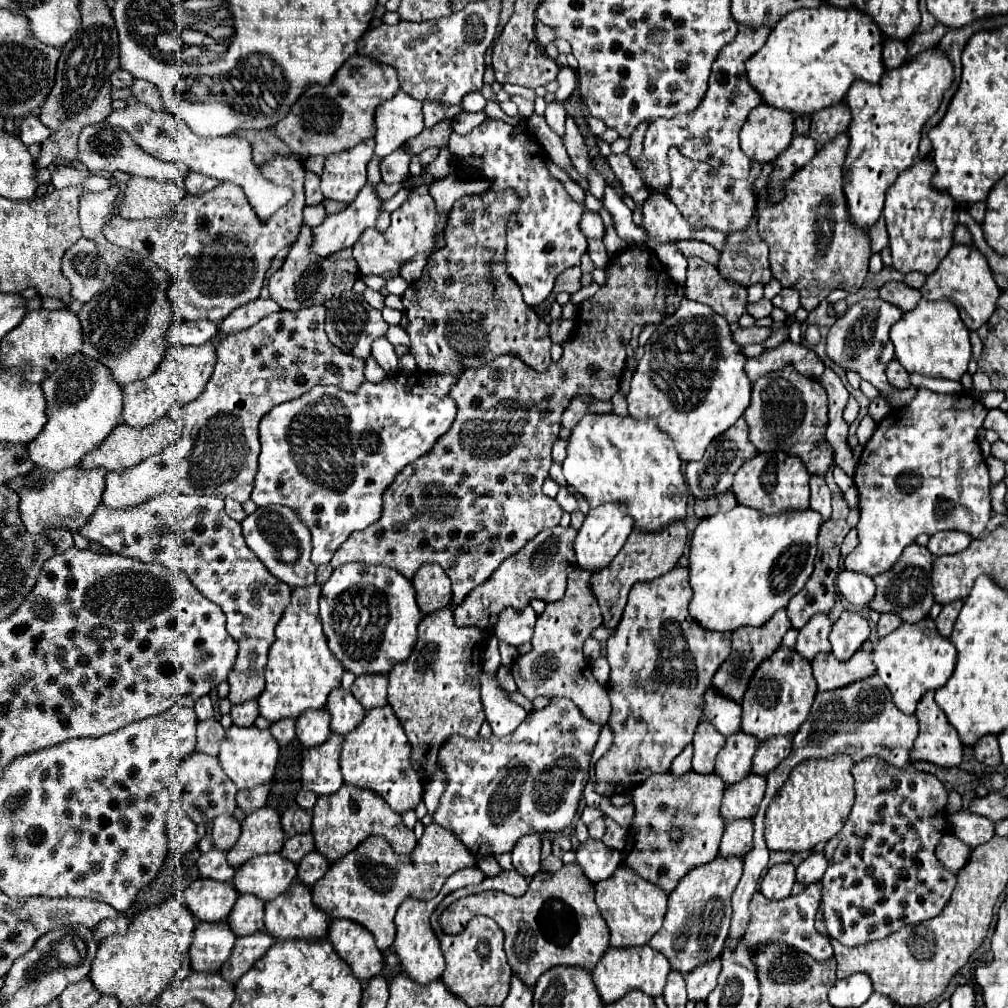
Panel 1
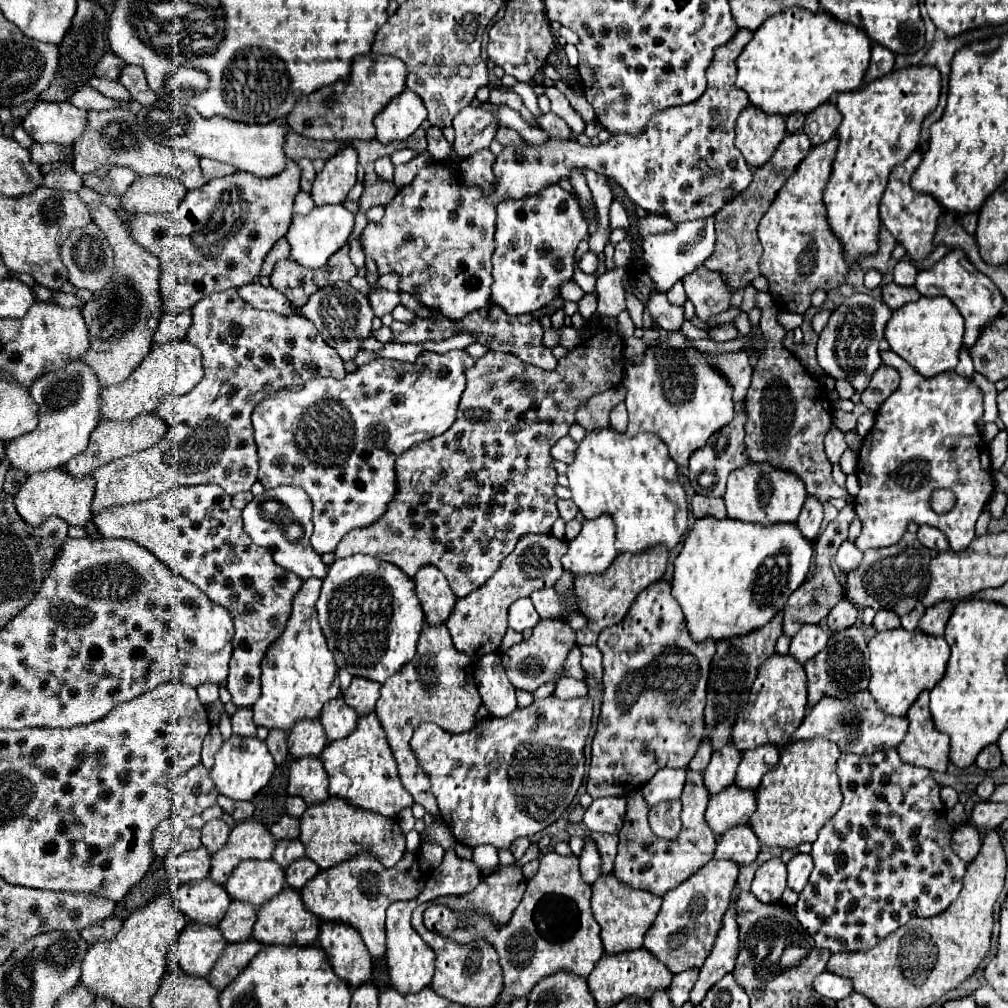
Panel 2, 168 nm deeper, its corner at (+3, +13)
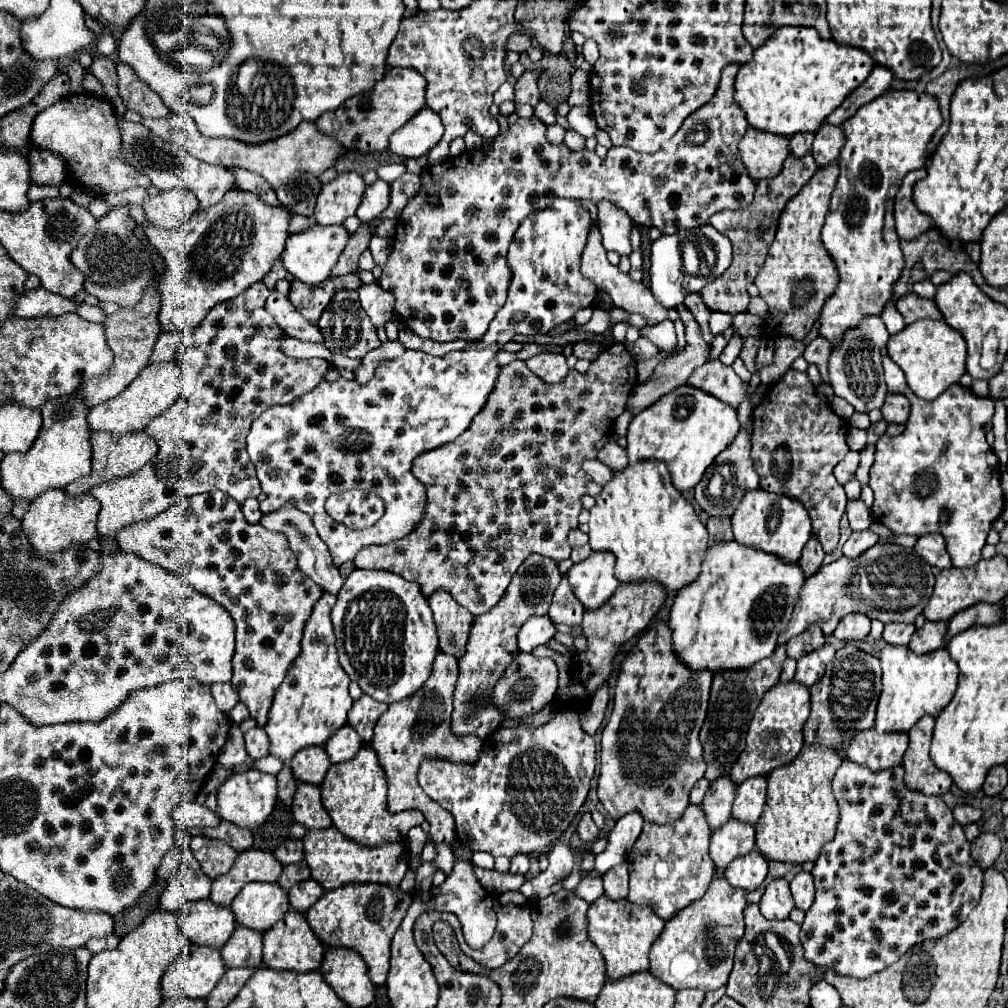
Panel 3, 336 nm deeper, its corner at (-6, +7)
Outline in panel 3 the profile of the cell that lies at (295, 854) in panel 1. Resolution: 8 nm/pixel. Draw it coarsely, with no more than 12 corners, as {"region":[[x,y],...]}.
{"region":[[289,864],[277,884],[291,890],[297,882],[309,880],[309,866]]}

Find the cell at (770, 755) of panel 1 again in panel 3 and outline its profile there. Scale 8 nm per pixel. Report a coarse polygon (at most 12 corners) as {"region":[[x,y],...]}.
{"region":[[765,776],[737,786],[731,818],[755,824],[765,806]]}

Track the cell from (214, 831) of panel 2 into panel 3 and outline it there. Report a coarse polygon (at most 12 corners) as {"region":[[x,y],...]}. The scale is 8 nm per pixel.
{"region":[[201,836],[191,852],[211,880],[227,874],[237,856],[229,844]]}

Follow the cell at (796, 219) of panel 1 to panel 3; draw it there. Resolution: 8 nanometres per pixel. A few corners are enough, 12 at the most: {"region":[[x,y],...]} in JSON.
{"region":[[837,162],[781,212],[755,286],[767,330],[803,340],[837,288],[821,226]]}

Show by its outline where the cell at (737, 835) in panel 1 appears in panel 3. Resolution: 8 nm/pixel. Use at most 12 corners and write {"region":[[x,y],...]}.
{"region":[[757,852],[725,870],[731,886],[757,890],[767,878],[767,860]]}

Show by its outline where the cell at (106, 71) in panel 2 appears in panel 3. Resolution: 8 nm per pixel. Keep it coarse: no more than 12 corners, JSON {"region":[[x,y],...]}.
{"region":[[97,56],[89,72],[109,100],[117,98],[117,72],[109,58]]}

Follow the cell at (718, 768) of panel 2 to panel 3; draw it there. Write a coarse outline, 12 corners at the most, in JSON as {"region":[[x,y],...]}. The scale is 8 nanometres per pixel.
{"region":[[717,778],[701,802],[711,830],[731,818],[735,784]]}

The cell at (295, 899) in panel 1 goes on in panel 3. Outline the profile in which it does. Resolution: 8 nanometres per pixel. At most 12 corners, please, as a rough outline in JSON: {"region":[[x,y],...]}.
{"region":[[289,910],[263,934],[263,964],[313,972],[325,946]]}

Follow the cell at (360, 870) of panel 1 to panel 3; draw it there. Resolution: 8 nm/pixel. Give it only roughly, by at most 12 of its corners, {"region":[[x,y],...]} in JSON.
{"region":[[379,884],[325,892],[313,934],[365,960],[373,986],[411,894]]}

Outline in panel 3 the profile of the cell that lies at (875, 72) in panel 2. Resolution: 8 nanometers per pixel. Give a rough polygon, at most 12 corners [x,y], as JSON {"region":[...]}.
{"region":[[875,66],[869,78],[827,118],[841,126],[889,88],[893,74]]}

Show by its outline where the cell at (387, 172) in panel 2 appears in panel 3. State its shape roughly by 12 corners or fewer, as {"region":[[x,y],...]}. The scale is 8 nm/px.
{"region":[[383,180],[367,186],[357,218],[371,222],[387,208]]}

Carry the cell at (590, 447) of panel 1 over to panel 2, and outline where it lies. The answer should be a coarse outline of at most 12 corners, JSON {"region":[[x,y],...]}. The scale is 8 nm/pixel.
{"region":[[588,432],[568,464],[584,518],[618,552],[672,550],[688,528],[656,434]]}

